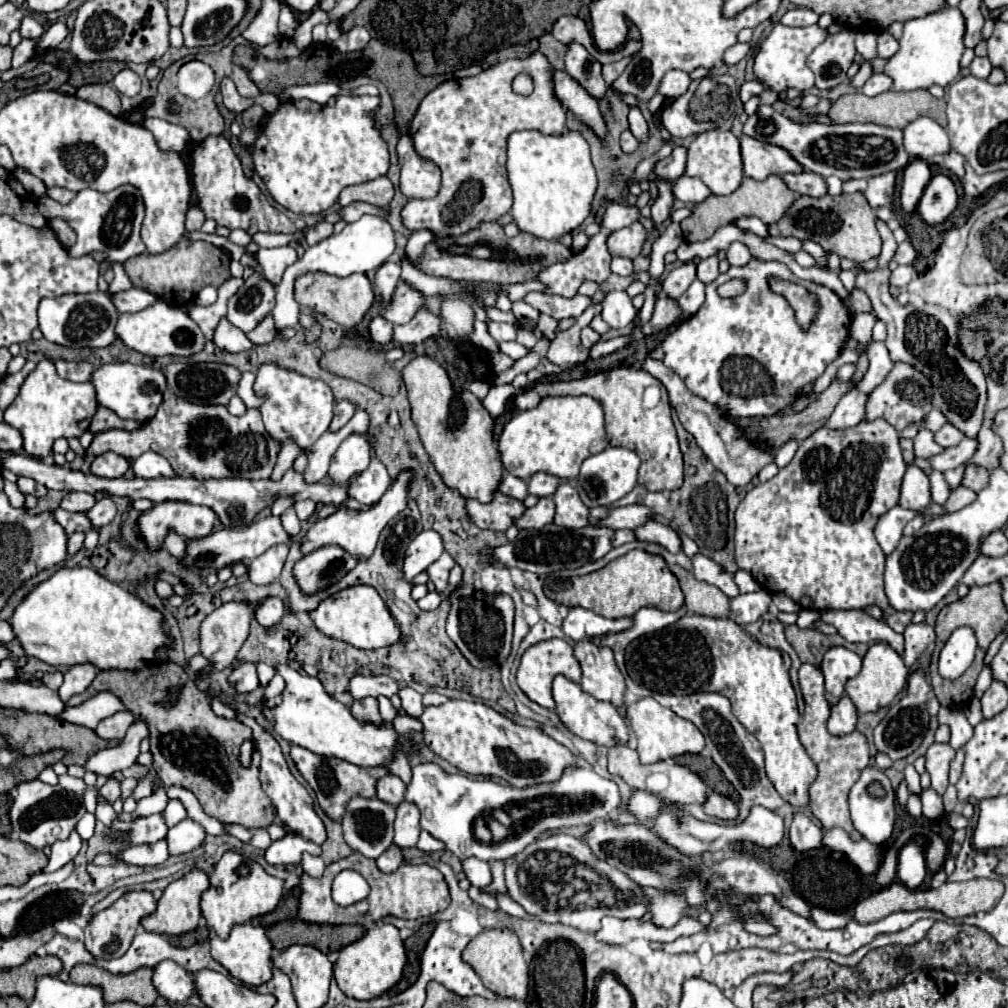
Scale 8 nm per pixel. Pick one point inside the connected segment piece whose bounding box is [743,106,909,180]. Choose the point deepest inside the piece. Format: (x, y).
(848, 151)

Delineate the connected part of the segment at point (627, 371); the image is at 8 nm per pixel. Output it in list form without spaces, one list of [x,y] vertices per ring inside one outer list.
[[[621,364],[607,372],[597,372],[595,376],[585,376],[585,378],[571,381],[557,381],[557,386],[531,386],[513,398],[513,408],[515,410],[535,408],[543,396],[587,394],[595,398],[605,412],[605,430],[607,430],[609,444],[629,448],[641,458],[639,484],[651,492],[677,490],[683,484],[683,458],[679,452],[679,442],[677,442],[675,426],[671,420],[669,400],[661,400],[653,410],[641,408],[641,394],[651,384],[661,384],[661,382],[655,376],[647,374],[647,370],[643,368]]]

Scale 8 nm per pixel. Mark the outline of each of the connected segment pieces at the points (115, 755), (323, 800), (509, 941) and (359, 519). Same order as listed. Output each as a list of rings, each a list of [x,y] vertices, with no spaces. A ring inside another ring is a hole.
[[[137,720],[137,724],[133,724],[129,730],[127,730],[127,736],[125,740],[117,746],[117,748],[105,748],[105,750],[99,750],[97,754],[93,754],[87,764],[83,766],[85,770],[91,770],[95,772],[97,776],[109,776],[117,770],[125,770],[129,768],[135,758],[139,756],[139,742],[149,736],[149,730],[145,726],[145,722]]]
[[[291,746],[291,758],[293,758],[297,770],[301,772],[301,776],[315,790],[317,804],[321,806],[321,810],[335,822],[343,818],[343,814],[347,812],[347,802],[351,802],[351,798],[355,798],[355,794],[359,794],[363,798],[375,798],[377,780],[391,774],[387,768],[359,768],[359,766],[353,766],[339,758],[325,758],[325,756],[313,754],[311,750],[301,748],[301,746]]]
[[[483,930],[477,934],[467,948],[463,950],[463,960],[479,974],[481,982],[495,992],[497,996],[509,996],[517,1000],[525,1000],[529,990],[529,966],[523,960],[523,950],[519,938],[511,930]]]
[[[401,470],[397,474],[397,478],[391,482],[391,486],[387,488],[387,492],[381,496],[379,502],[371,504],[369,510],[351,510],[351,508],[339,508],[335,514],[331,514],[329,518],[325,520],[319,520],[313,524],[313,528],[307,532],[307,540],[303,542],[301,546],[301,552],[303,554],[309,554],[311,550],[319,548],[319,546],[325,546],[325,544],[337,544],[341,548],[345,548],[349,554],[353,554],[355,558],[361,558],[361,556],[371,556],[375,546],[377,546],[377,540],[379,540],[379,534],[381,530],[387,526],[387,522],[391,518],[395,518],[401,510],[407,508],[407,486],[411,486],[411,478],[415,478],[415,474],[411,474],[411,470]]]

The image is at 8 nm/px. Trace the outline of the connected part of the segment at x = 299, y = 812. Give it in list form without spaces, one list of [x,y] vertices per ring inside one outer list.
[[[237,714],[237,720],[243,722],[243,724],[247,724],[247,726],[253,730],[253,736],[255,736],[255,740],[257,740],[257,748],[259,748],[259,752],[261,752],[261,768],[259,768],[261,774],[259,774],[259,778],[261,778],[261,784],[263,784],[265,794],[271,798],[271,802],[273,802],[273,806],[275,806],[277,818],[279,818],[289,830],[293,830],[295,834],[299,834],[301,838],[311,840],[311,842],[315,842],[315,844],[323,844],[323,840],[325,840],[325,826],[323,826],[321,818],[315,814],[315,810],[313,810],[313,800],[311,800],[311,796],[309,796],[307,790],[295,780],[295,776],[289,772],[287,762],[285,762],[285,756],[283,756],[281,746],[277,744],[277,740],[275,740],[263,726],[259,726],[253,718],[247,718],[247,716],[243,716],[243,714]]]

